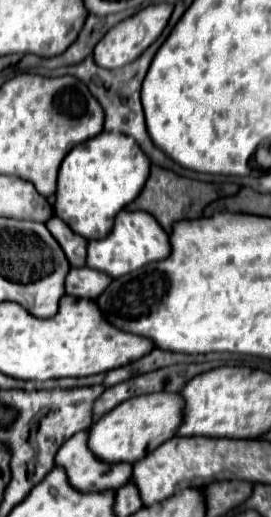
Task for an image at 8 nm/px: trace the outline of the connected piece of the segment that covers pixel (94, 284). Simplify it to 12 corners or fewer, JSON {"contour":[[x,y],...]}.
{"contour":[[75,267],[65,289],[73,297],[97,299],[113,279],[91,267]]}

